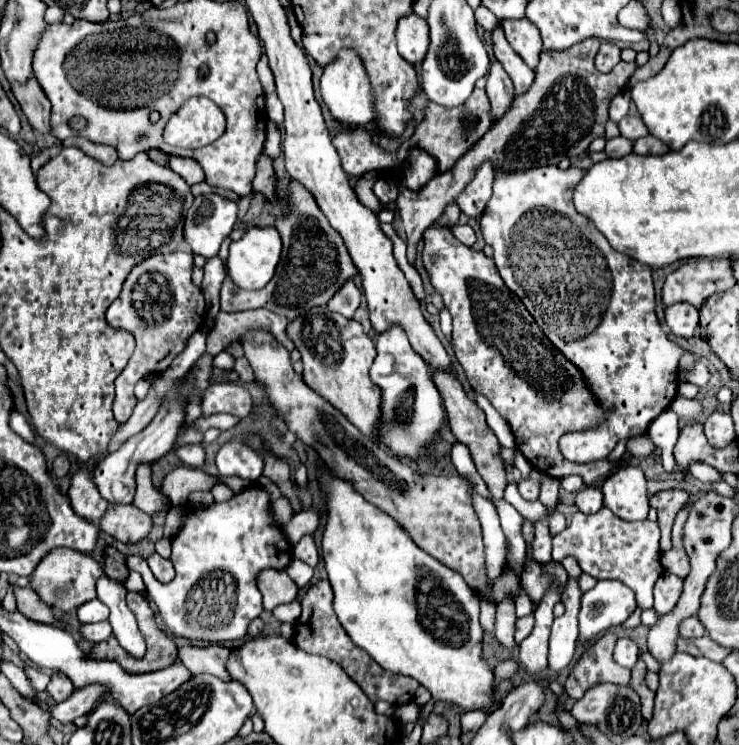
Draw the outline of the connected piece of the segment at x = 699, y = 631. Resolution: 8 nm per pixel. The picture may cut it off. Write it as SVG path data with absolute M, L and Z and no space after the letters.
M693 614L693 618L687 618L685 622L681 622L681 636L683 638L697 638L705 634L705 626L701 626L697 614Z

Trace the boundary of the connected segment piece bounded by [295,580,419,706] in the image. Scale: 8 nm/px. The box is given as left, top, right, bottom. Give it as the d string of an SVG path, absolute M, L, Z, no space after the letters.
M321 580L319 584L315 584L313 588L309 588L305 592L305 596L301 598L303 604L303 612L297 620L297 636L295 636L295 644L309 652L309 654L319 654L325 656L337 664L341 664L341 668L361 686L361 690L367 694L367 698L375 704L377 700L385 700L393 706L401 706L407 702L415 700L415 690L419 688L419 684L409 678L409 676L401 676L401 674L391 674L387 670L383 670L377 662L373 662L373 658L369 654L365 654L365 650L357 648L351 638L347 636L347 632L341 628L337 614L333 610L333 590L329 586L327 580Z

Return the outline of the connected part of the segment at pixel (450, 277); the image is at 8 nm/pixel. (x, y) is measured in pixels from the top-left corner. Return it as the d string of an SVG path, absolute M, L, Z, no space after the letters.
M431 226L423 234L423 252L421 252L423 268L431 280L431 286L443 296L445 306L453 316L453 352L463 366L469 384L475 392L483 394L493 408L509 422L517 448L525 454L525 458L533 464L533 468L547 472L551 478L565 478L565 476L581 476L585 486L595 486L603 482L603 478L613 472L615 464L607 460L589 462L589 464L573 464L563 458L557 450L557 440L567 432L585 430L587 426L595 426L603 420L605 410L597 406L597 400L589 392L583 382L581 372L545 338L541 328L535 324L533 316L527 312L523 302L505 286L501 280L495 262L487 258L483 252L475 252L473 248L463 246L449 234L449 228Z

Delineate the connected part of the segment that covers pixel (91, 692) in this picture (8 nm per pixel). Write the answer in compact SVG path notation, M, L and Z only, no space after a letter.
M89 686L89 688L81 688L81 690L75 690L67 700L59 702L59 704L53 704L53 702L47 702L49 704L49 714L59 720L59 722L73 722L75 718L87 714L97 698L105 694L105 690L101 686Z

